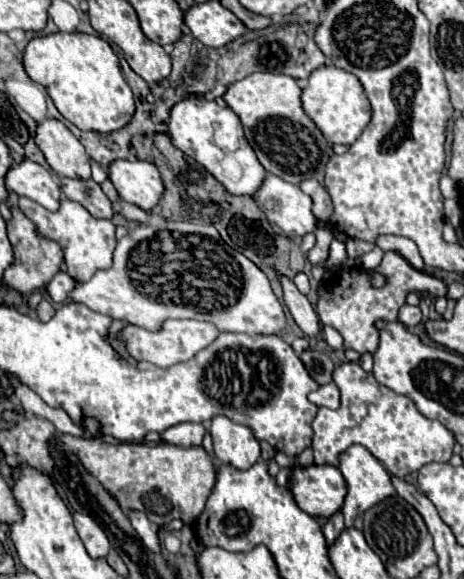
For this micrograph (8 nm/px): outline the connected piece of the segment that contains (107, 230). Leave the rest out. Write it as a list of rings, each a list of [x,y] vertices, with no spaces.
[[[20,198],[18,208],[36,224],[36,228],[42,236],[52,238],[54,242],[58,242],[62,246],[64,262],[68,266],[66,272],[76,282],[88,282],[94,276],[94,272],[106,270],[112,266],[112,254],[116,248],[116,234],[114,234],[116,226],[110,220],[94,218],[84,206],[80,206],[68,198],[62,198],[58,212],[48,212],[46,208],[32,202],[30,198]]]

